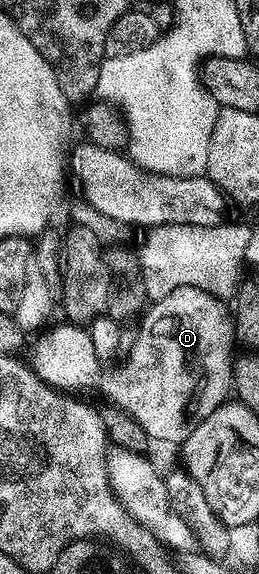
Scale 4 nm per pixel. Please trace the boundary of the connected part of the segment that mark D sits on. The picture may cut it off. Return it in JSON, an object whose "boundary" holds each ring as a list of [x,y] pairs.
{"boundary":[[[180,286],[172,290],[172,294],[153,301],[145,309],[136,342],[124,356],[123,364],[119,368],[106,368],[99,374],[98,388],[110,399],[109,403],[144,426],[151,441],[181,445],[194,427],[212,414],[212,410],[227,403],[232,392],[230,361],[236,352],[236,341],[231,309],[222,304],[225,303],[219,297],[196,286]]]}

